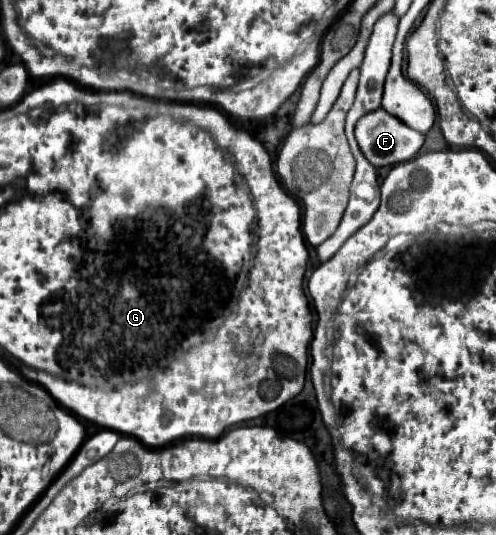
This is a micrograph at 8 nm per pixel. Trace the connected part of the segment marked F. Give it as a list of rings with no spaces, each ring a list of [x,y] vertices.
[[[377,108],[369,114],[365,114],[357,126],[355,126],[355,138],[359,142],[361,152],[365,154],[365,158],[375,166],[391,166],[391,164],[399,164],[399,162],[407,162],[411,158],[415,158],[415,154],[421,150],[425,136],[405,124],[401,124],[401,120],[397,120],[393,114],[385,112],[383,108]]]

